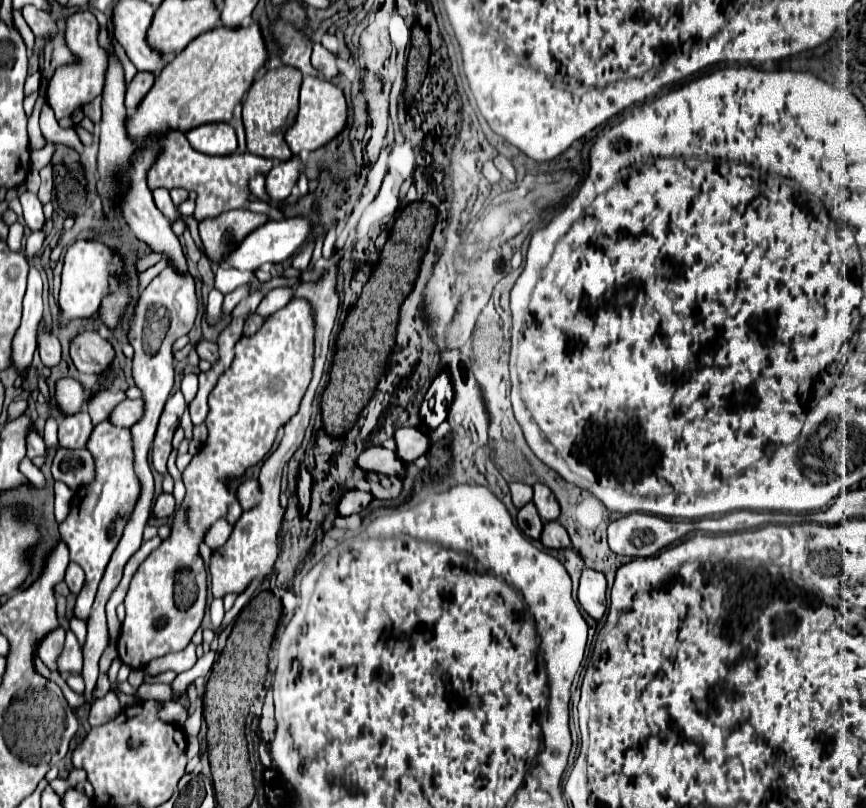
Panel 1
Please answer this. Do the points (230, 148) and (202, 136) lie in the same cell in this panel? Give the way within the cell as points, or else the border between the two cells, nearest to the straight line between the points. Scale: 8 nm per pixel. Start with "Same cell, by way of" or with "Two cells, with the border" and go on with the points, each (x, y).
Same cell, by way of (210, 146)

